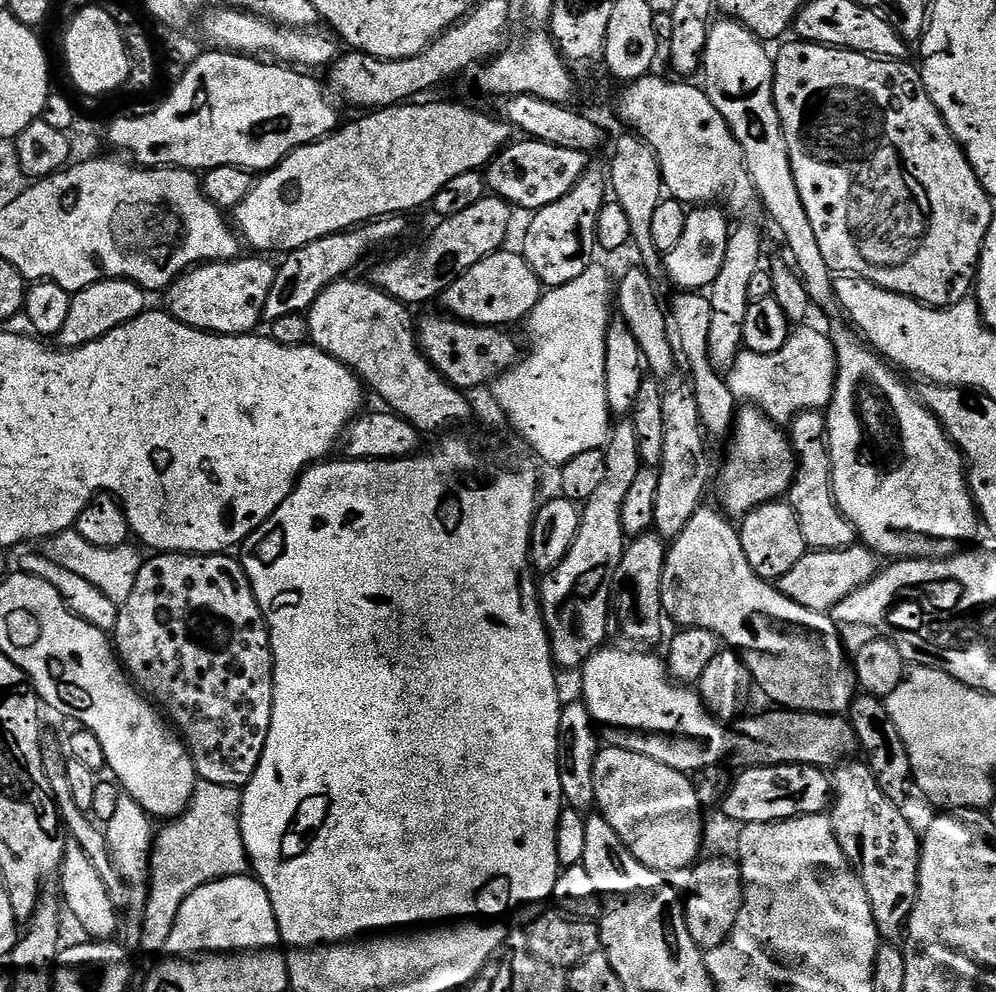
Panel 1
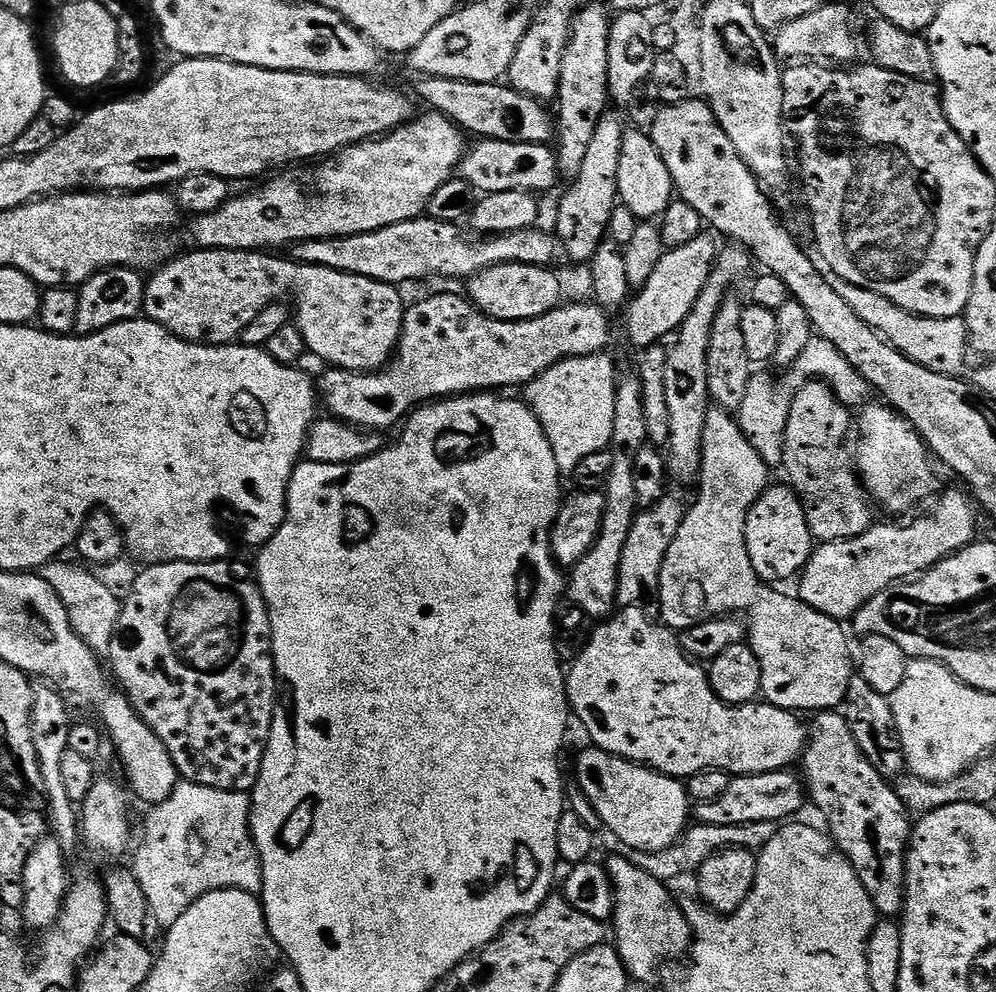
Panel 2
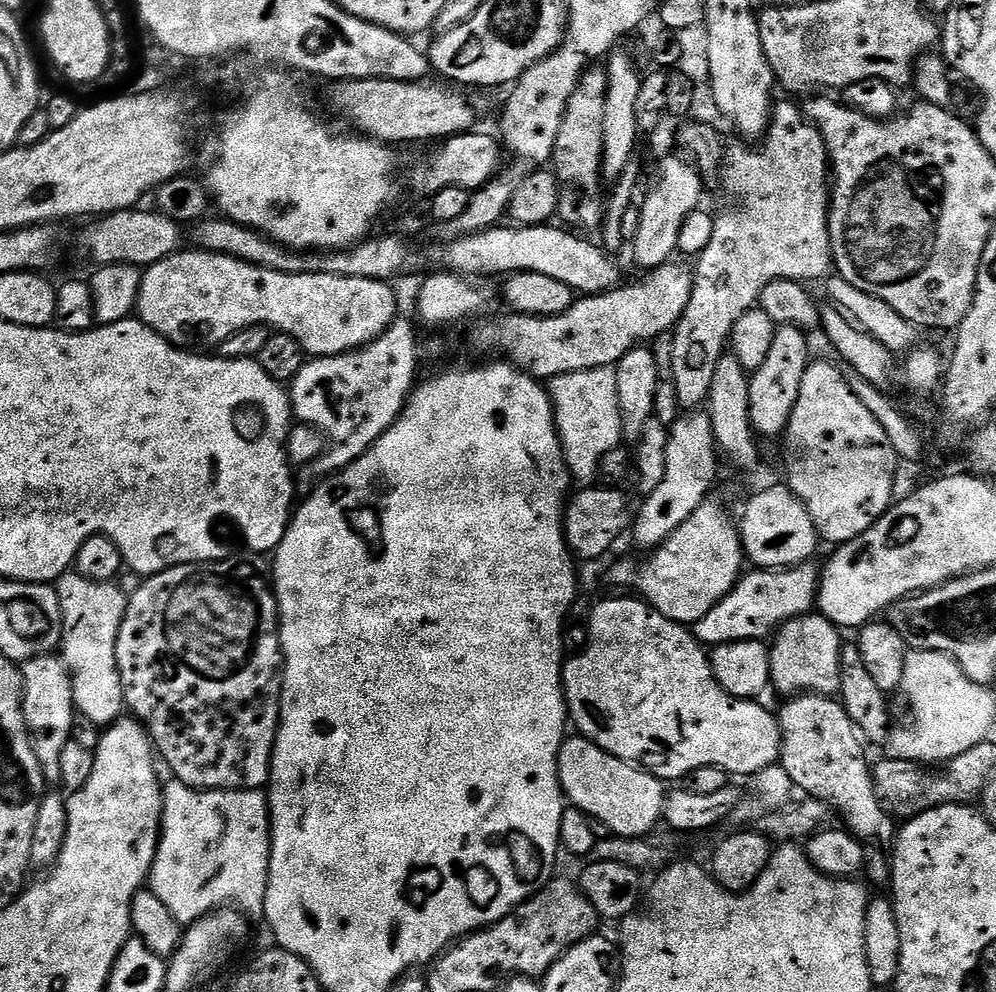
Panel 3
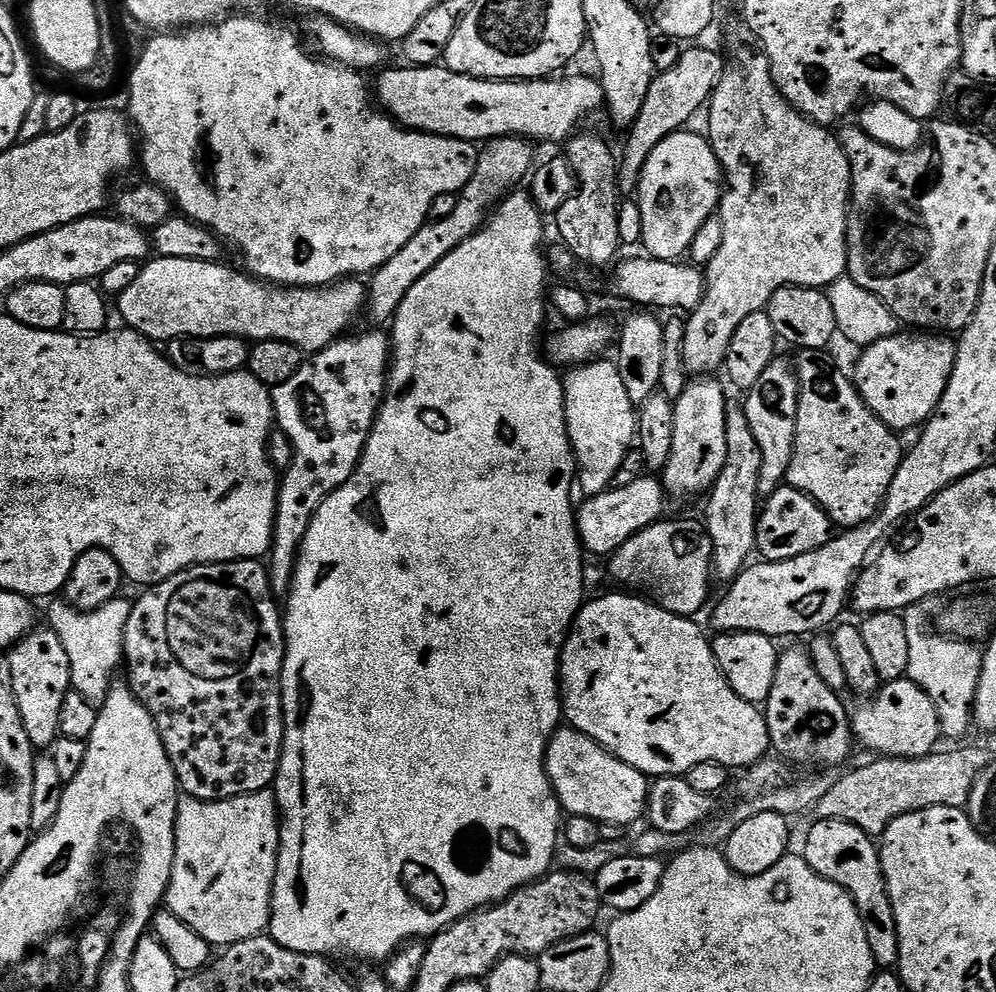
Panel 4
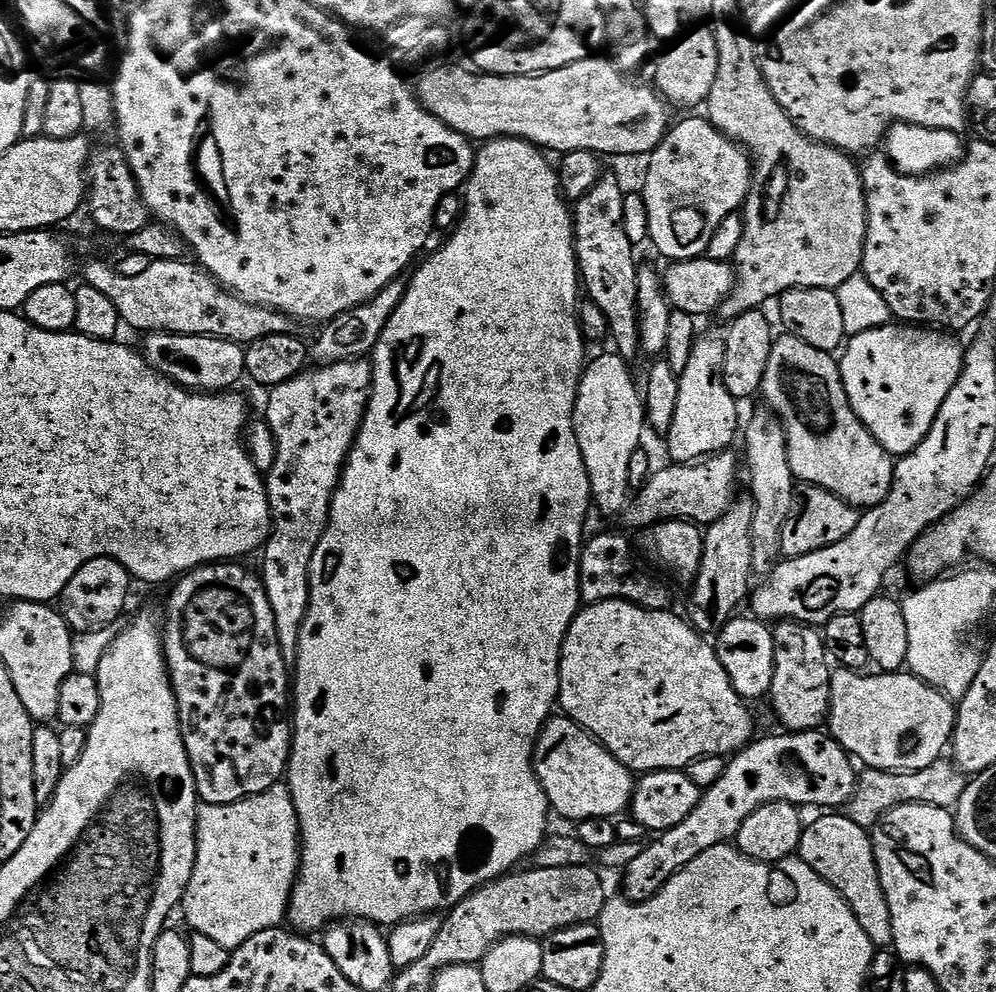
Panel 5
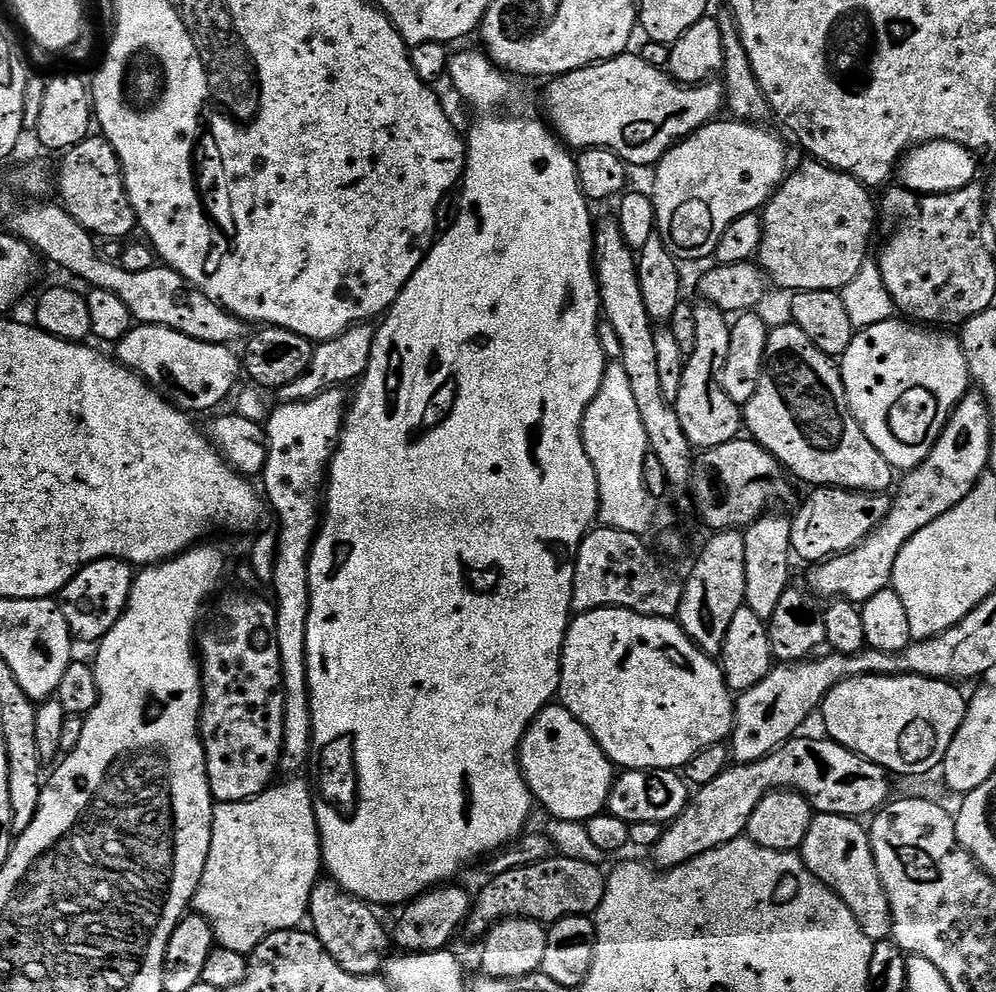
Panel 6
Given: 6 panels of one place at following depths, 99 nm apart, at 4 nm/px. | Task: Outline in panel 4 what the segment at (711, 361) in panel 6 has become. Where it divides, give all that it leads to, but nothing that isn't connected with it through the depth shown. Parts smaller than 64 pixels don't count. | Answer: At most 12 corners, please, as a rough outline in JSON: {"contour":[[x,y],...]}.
{"contour":[[693,379],[674,401],[662,483],[705,493],[726,466],[725,385]]}

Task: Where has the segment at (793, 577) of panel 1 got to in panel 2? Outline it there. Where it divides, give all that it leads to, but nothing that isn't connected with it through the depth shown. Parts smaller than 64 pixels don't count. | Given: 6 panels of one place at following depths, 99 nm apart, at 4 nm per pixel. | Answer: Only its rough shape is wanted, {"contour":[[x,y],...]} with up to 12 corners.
{"contour":[[960,492],[913,524],[876,522],[821,543],[799,600],[855,617],[891,584],[977,539]]}

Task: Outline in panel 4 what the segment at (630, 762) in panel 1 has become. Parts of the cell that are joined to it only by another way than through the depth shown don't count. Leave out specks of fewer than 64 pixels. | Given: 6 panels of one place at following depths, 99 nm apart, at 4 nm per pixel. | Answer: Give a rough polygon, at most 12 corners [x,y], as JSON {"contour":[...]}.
{"contour":[[577,728],[546,757],[565,813],[601,824],[645,815],[649,777]]}

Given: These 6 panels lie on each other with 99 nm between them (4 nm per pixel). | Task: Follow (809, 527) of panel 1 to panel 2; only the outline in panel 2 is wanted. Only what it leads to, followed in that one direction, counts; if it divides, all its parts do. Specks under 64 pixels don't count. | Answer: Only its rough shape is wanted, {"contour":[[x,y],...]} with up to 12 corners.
{"contour":[[823,384],[796,391],[783,471],[816,542],[872,527],[844,439],[848,408]]}

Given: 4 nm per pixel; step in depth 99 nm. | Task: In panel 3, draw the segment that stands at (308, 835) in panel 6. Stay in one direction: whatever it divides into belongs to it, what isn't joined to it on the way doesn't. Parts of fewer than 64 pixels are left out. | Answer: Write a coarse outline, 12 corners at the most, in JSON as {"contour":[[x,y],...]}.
{"contour":[[163,785],[147,883],[187,926],[259,917],[260,790]]}

